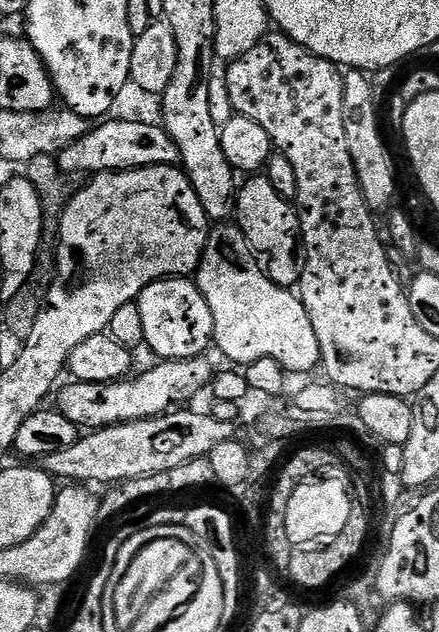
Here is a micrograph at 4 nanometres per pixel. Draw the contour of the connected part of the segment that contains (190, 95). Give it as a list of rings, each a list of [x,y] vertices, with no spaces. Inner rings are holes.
[[[180,21],[172,37],[176,40],[176,66],[159,102],[162,124],[178,147],[182,172],[194,187],[198,203],[202,203],[209,222],[224,223],[234,213],[238,180],[222,151],[220,125],[212,118],[211,65],[214,62],[216,21]]]

